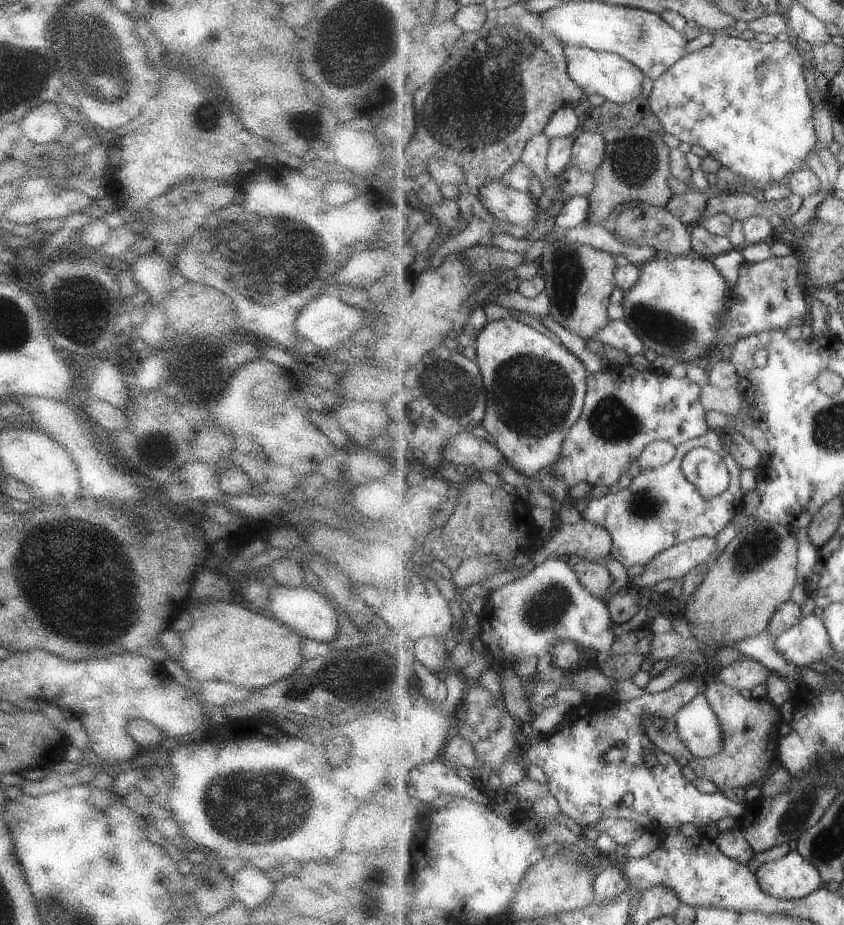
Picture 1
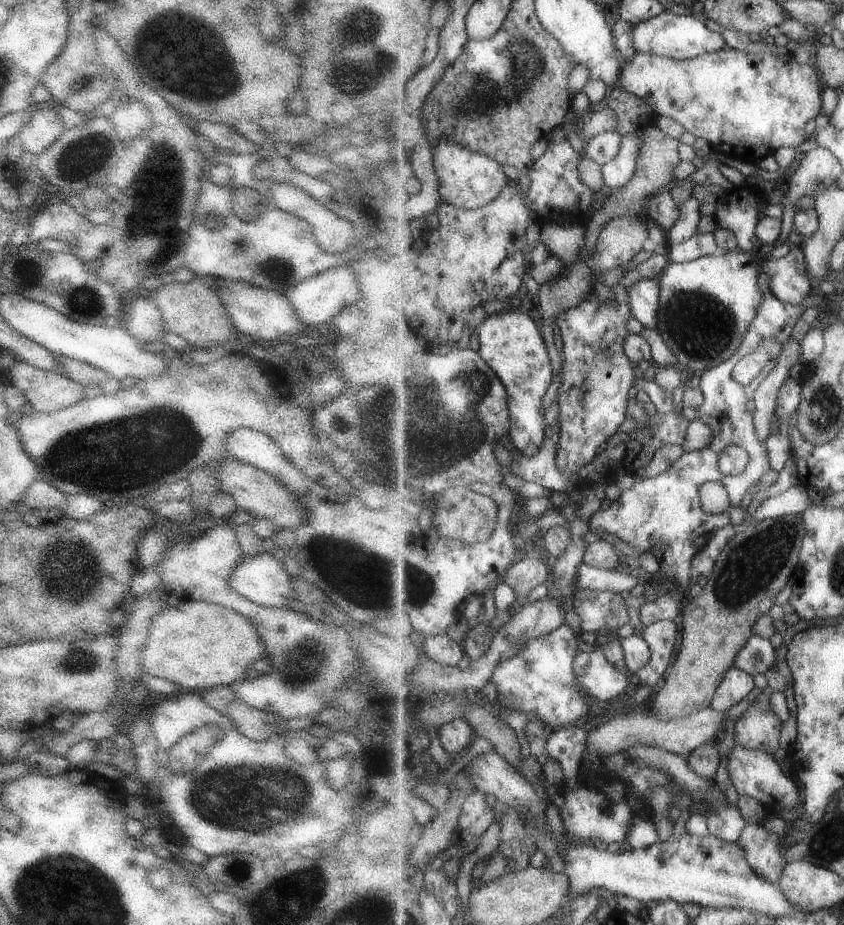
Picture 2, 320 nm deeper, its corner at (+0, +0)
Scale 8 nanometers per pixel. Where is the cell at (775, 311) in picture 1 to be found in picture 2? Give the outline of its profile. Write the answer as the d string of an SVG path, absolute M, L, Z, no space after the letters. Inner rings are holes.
M793 246L787 256L761 258L761 270L770 276L770 289L783 302L798 305L815 286L806 265L803 246Z

